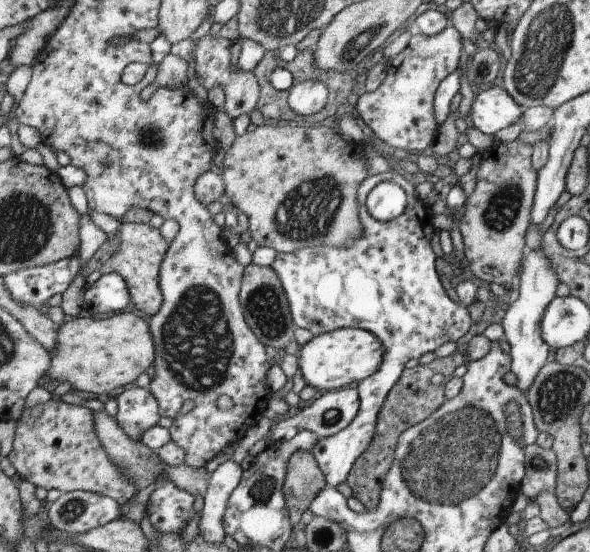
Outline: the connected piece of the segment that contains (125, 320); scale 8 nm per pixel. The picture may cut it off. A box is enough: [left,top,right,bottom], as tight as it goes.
[45,311,153,395]

